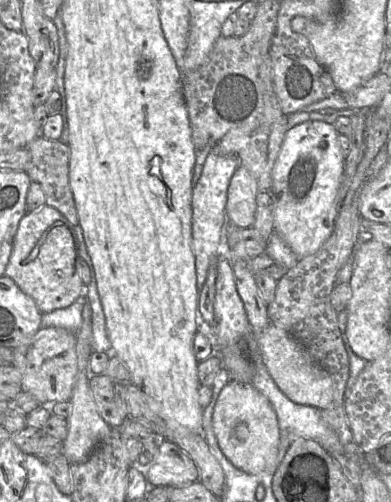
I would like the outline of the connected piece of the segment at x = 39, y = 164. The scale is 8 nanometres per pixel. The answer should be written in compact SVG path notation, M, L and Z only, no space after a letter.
M39 134L28 144L27 149L31 155L27 175L31 181L40 184L46 205L58 210L72 226L78 226L78 215L69 184L70 150L68 145L59 140L46 139Z

